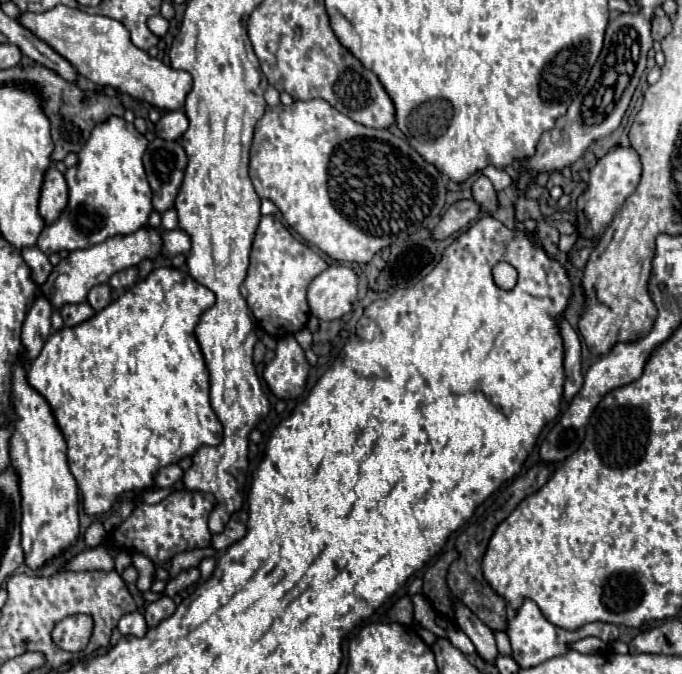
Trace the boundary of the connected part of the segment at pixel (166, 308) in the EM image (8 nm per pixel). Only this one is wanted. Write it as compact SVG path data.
M171 266L165 268L155 268L147 280L137 282L133 288L129 288L123 296L119 296L115 302L111 302L107 308L103 308L101 312L97 312L93 318L85 320L79 326L73 328L61 328L57 332L53 332L49 336L49 340L45 342L41 354L37 356L35 362L29 364L27 368L27 382L47 400L47 404L51 406L53 418L67 442L67 458L69 458L69 466L71 472L79 484L79 490L83 494L83 508L89 516L103 516L105 512L109 512L115 504L115 500L129 490L155 490L155 474L159 468L165 468L169 464L179 462L181 458L193 456L193 452L197 452L197 448L201 446L217 446L221 442L221 432L223 426L219 422L219 418L215 416L211 404L209 404L209 370L203 358L203 352L199 348L199 342L195 338L195 326L201 318L201 314L205 310L209 310L215 304L215 294L211 290L207 290L205 286L201 286L199 282L195 282L187 272L179 272Z

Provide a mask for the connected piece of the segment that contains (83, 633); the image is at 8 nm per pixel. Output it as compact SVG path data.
M75 614L59 620L51 636L61 650L79 652L89 644L91 632L93 632L93 618L87 614Z

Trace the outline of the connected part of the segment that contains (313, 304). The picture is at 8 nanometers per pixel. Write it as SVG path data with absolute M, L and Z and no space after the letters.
M329 266L307 288L311 314L319 320L339 320L357 300L357 276L347 266Z

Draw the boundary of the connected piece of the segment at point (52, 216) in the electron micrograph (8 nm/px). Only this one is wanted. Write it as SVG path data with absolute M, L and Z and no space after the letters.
M51 166L45 172L45 180L41 186L41 198L39 198L39 214L45 220L45 224L53 224L53 220L57 220L57 216L61 216L61 212L65 210L69 192L67 192L67 182L65 176Z

